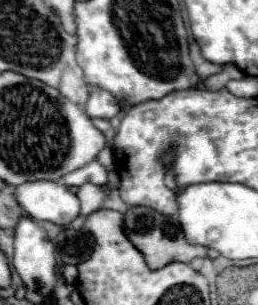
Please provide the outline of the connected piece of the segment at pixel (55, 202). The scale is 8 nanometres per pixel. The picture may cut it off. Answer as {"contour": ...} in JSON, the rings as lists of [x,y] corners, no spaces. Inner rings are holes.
{"contour":[[[32,181],[16,187],[18,205],[34,221],[50,221],[56,225],[72,223],[80,213],[80,201],[68,187],[56,181]]]}

